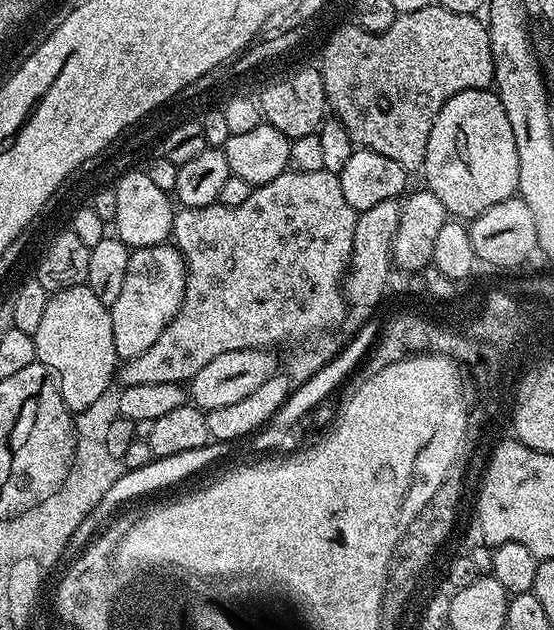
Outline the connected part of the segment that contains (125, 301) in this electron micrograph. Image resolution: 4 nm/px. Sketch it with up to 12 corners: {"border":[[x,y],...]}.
{"border":[[135,247],[110,308],[119,360],[140,357],[176,317],[186,261]]}

